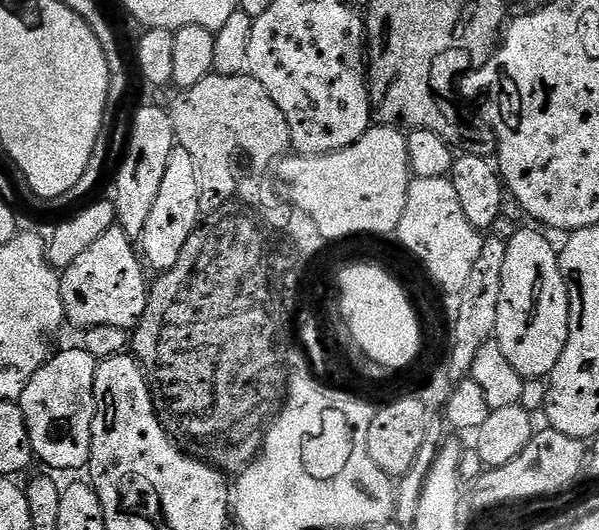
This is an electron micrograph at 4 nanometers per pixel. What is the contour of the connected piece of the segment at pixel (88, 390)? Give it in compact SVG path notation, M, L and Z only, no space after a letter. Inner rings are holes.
M83 347L53 352L47 363L26 383L19 399L20 410L30 431L30 443L37 462L52 469L80 469L87 466L92 450L92 428L96 414L94 379L98 362Z

